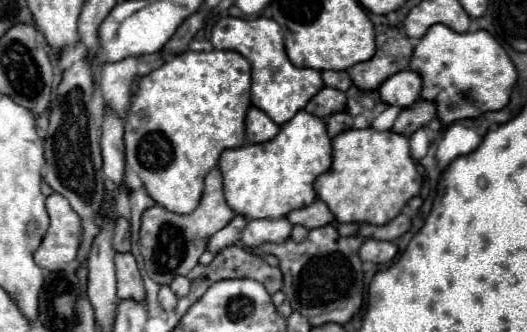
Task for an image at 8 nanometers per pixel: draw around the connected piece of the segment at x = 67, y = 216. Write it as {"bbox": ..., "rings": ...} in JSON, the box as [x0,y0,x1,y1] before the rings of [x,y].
{"bbox":[35,192,81,270],"rings":[[[53,192],[45,200],[49,214],[49,228],[35,252],[35,262],[47,270],[63,270],[77,258],[81,220],[77,212],[67,204],[65,196]]]}

